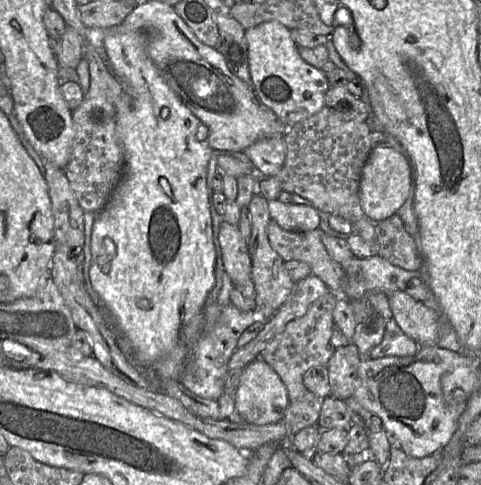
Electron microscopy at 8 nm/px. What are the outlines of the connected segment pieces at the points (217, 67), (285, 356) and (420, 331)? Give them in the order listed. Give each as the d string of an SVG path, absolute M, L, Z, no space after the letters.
M159 1L140 2L118 26L111 28L86 28L85 41L106 60L104 39L110 31L151 30L147 53L161 76L184 105L207 127L207 141L213 150L243 152L256 141L279 134L286 134L288 127L258 99L254 90L235 76L228 68L225 58L216 49L200 42L188 25L176 13L173 6Z
M331 291L318 298L304 315L288 322L260 353L260 359L268 363L285 384L290 402L300 399L307 391L304 386L306 371L315 366L327 365L334 352L331 336L335 327L333 311L337 300Z
M401 290L389 295L389 303L392 318L419 347L437 345L440 319L434 310Z

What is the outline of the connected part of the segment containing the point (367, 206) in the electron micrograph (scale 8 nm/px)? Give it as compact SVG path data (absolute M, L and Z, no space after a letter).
M387 144L373 147L360 176L359 198L366 216L381 221L394 215L406 201L411 187L411 164L401 152Z

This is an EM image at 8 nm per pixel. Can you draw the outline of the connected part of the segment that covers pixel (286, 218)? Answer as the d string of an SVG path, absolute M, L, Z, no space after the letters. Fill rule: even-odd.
M268 201L270 219L287 231L311 231L320 225L319 211L310 205Z

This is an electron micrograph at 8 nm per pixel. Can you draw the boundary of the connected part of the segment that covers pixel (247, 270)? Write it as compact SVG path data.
M223 221L220 225L218 240L222 262L232 283L238 285L251 280L252 263L247 241L239 227Z

